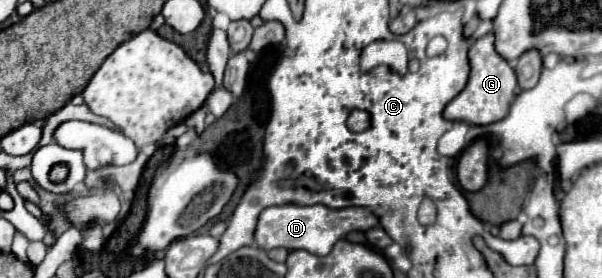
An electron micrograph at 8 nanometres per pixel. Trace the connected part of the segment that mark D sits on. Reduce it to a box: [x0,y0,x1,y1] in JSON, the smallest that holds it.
[255,205,377,255]

